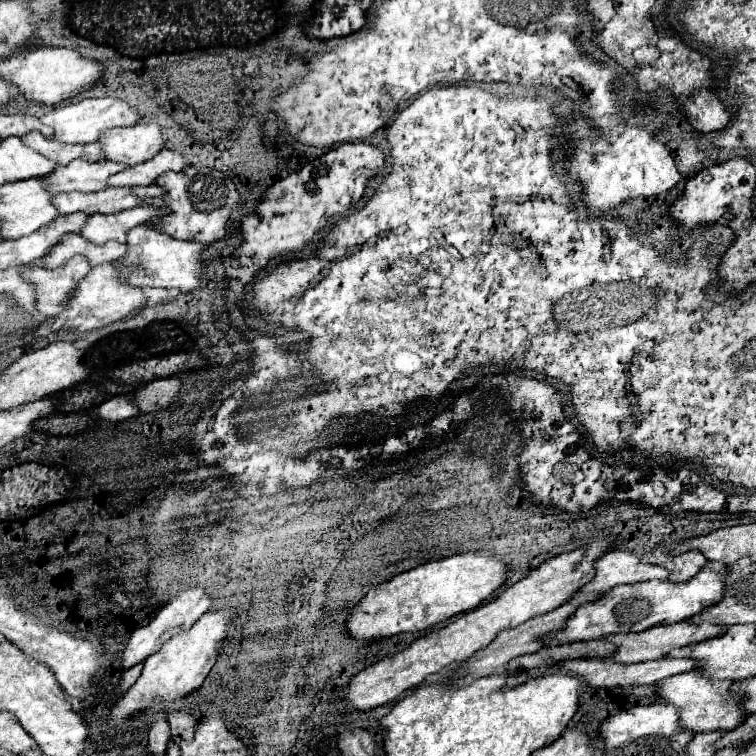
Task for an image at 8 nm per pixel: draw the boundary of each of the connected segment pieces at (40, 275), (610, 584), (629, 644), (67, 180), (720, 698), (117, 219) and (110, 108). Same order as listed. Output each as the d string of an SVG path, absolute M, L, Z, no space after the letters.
M75 256L63 264L63 268L47 270L41 266L21 266L21 276L25 282L31 282L35 288L35 302L37 310L51 318L57 316L67 300L71 298L73 288L77 282L87 276L91 270L89 262L85 256Z
M611 548L595 562L595 576L581 590L605 594L611 588L621 586L621 584L647 582L653 578L665 580L667 576L669 576L669 572L665 568L653 566L653 564L643 564L637 554Z
M677 622L677 624L663 624L663 626L653 626L643 632L631 632L631 634L615 634L615 636L605 636L605 640L611 640L615 644L615 656L609 656L607 660L619 660L619 664L631 664L631 662L647 662L647 660L659 660L669 654L673 648L683 648L695 642L703 642L709 638L715 638L723 634L723 626L715 626L709 622L703 622L699 626L689 624L689 622Z
M73 160L67 166L55 168L51 176L41 176L39 180L51 180L51 188L55 194L59 192L95 192L107 188L107 178L111 174L121 172L127 168L119 162L87 162L87 160Z
M681 672L675 676L669 676L667 680L661 680L657 684L657 694L667 702L673 704L679 714L679 726L687 732L727 732L737 728L745 720L745 710L737 704L733 692L731 692L731 680L707 680L701 672Z
M139 206L115 214L93 214L87 224L83 224L83 232L79 232L85 240L91 240L93 244L105 244L107 240L115 242L125 242L127 230L139 226L139 224L149 224L153 216L163 216L167 210L157 208L153 212L153 206Z
M85 98L69 106L57 108L41 116L39 120L55 130L53 140L59 140L61 144L87 144L87 142L95 142L103 130L119 128L119 126L135 126L137 112L127 102L117 98Z

